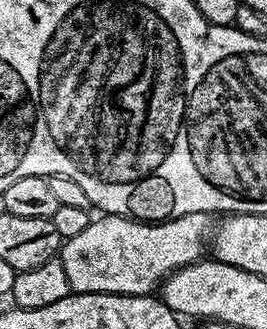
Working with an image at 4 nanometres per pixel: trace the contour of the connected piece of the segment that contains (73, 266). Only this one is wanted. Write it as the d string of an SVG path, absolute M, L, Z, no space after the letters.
M187 214L181 218L169 218L167 222L137 222L135 218L127 216L100 216L100 219L89 221L88 226L79 236L67 239L61 245L59 252L60 263L66 268L66 280L70 280L70 288L78 294L146 294L151 295L152 290L161 285L175 270L188 266L191 262L201 261L203 250L206 250L206 239L210 234L210 218L207 214Z

